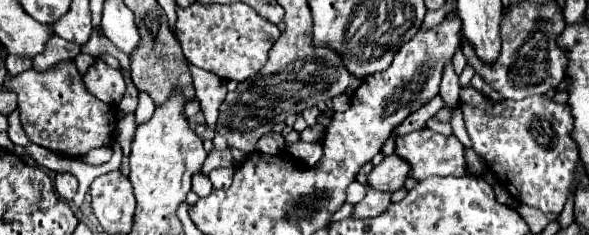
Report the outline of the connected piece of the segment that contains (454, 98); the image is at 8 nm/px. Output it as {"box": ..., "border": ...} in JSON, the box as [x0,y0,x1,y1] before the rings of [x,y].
{"box":[440,61,460,105],"border":[[[448,61],[444,65],[444,75],[442,75],[442,83],[440,83],[440,95],[446,101],[446,105],[458,105],[458,91],[460,91],[458,75],[454,73],[454,67]]]}

